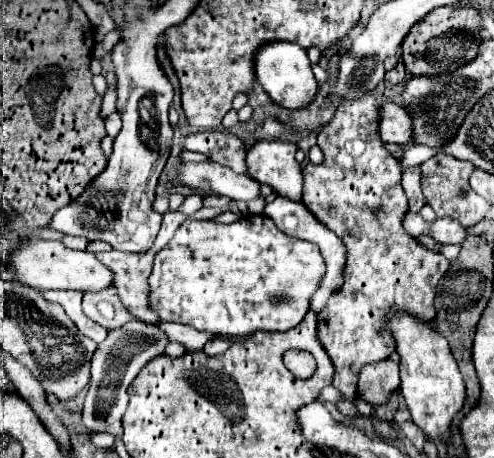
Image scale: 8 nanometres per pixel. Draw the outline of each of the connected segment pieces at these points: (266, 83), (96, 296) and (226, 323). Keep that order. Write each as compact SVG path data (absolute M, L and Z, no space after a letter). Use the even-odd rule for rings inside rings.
M268 42L264 48L256 50L254 56L254 74L258 84L268 92L272 102L286 106L286 108L302 108L306 106L318 88L318 82L312 74L310 60L306 56L306 50L300 48L298 44L288 44L288 42Z
M106 288L104 292L84 292L82 312L96 324L114 330L128 320L136 320L124 304L120 304L120 296L116 296L116 288Z
M250 214L248 218L240 218L238 222L232 222L232 224L214 224L214 222L204 222L204 220L186 220L184 224L180 224L180 228L176 230L174 238L156 254L154 258L154 268L152 268L152 274L148 278L148 306L152 310L156 310L158 318L162 322L178 322L178 324L186 324L186 326L192 326L196 328L198 332L208 332L208 334L214 334L216 338L236 338L236 336L248 336L252 332L258 332L258 330L268 330L268 332L274 332L274 330L290 330L294 328L302 318L304 314L308 312L308 300L310 296L316 292L318 288L318 280L320 276L324 274L324 260L318 252L318 248L310 242L304 242L304 240L298 240L298 238L290 238L286 236L284 232L280 232L276 228L276 224L262 216L262 214Z

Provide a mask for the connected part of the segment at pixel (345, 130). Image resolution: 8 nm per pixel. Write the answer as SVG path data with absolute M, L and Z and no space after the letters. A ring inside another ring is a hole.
M368 94L368 96L360 98L360 100L350 100L350 102L346 102L346 104L340 104L338 110L336 110L336 114L334 114L334 118L318 132L318 146L320 146L320 150L324 152L322 164L306 164L304 170L302 170L302 172L304 172L302 204L316 216L316 220L320 220L328 230L332 230L336 236L340 236L340 240L342 240L344 246L346 246L344 282L342 282L342 286L338 288L338 292L332 294L332 298L326 302L326 306L324 306L316 316L318 316L318 340L320 340L324 352L330 356L330 360L332 360L332 364L334 364L334 380L332 380L332 386L342 392L342 400L336 402L336 408L338 408L338 412L340 412L342 416L350 416L350 418L358 418L358 416L360 416L360 414L358 414L358 408L356 408L356 398L360 396L360 394L358 394L358 376L360 376L360 370L362 370L366 364L374 364L374 362L386 360L386 358L396 350L396 342L392 340L392 336L386 334L386 332L380 332L382 326L384 326L386 316L402 306L402 310L408 310L412 316L416 316L416 318L422 320L422 322L424 322L424 320L432 320L432 318L434 318L434 312L436 312L436 310L434 310L434 292L436 292L436 284L438 284L438 280L440 280L440 278L446 274L446 270L448 270L448 260L446 260L442 254L432 252L432 250L428 250L426 246L422 246L422 244L420 244L416 238L412 238L412 236L404 230L404 226L402 226L402 220L404 220L404 216L406 216L406 212L408 212L408 202L406 202L404 190L402 190L402 186L400 186L402 170L400 170L400 166L398 166L398 160L384 148L384 142L380 142L380 138L378 138L378 134L376 134L378 108L380 108L380 102L378 102L376 96L372 96L372 94Z

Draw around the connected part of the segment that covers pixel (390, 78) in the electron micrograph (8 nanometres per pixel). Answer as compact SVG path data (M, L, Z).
M399 62L398 66L396 66L394 70L386 72L386 76L384 76L384 84L386 84L386 88L392 88L392 86L400 84L400 82L404 80L405 76L406 76L405 66L402 62Z

